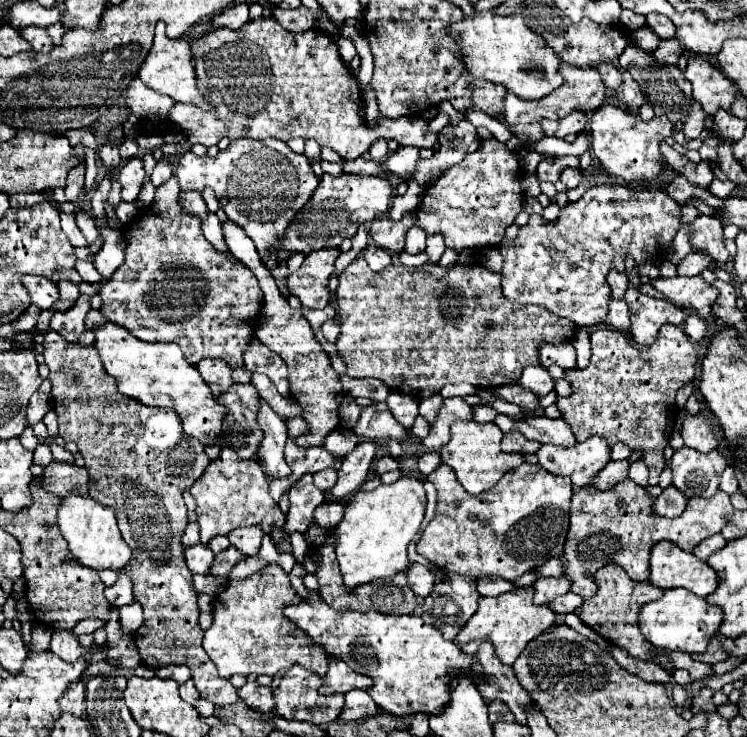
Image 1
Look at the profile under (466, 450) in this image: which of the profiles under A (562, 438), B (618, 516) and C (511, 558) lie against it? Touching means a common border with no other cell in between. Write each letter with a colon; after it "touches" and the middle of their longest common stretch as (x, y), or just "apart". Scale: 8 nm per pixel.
A: touches (499, 427)
B: apart
C: touches (481, 491)

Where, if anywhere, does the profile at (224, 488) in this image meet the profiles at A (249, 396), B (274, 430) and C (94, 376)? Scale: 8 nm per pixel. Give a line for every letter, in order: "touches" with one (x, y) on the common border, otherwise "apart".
A: touches (236, 453)
B: touches (261, 469)
C: touches (201, 475)

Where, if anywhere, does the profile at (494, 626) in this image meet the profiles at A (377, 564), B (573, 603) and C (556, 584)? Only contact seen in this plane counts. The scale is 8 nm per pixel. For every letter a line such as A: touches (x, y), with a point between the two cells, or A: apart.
A: apart
B: touches (550, 608)
C: touches (533, 599)

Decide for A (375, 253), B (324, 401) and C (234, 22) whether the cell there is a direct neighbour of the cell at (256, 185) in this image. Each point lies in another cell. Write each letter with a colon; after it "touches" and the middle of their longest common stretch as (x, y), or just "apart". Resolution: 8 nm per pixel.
A: apart
B: touches (253, 242)
C: apart

